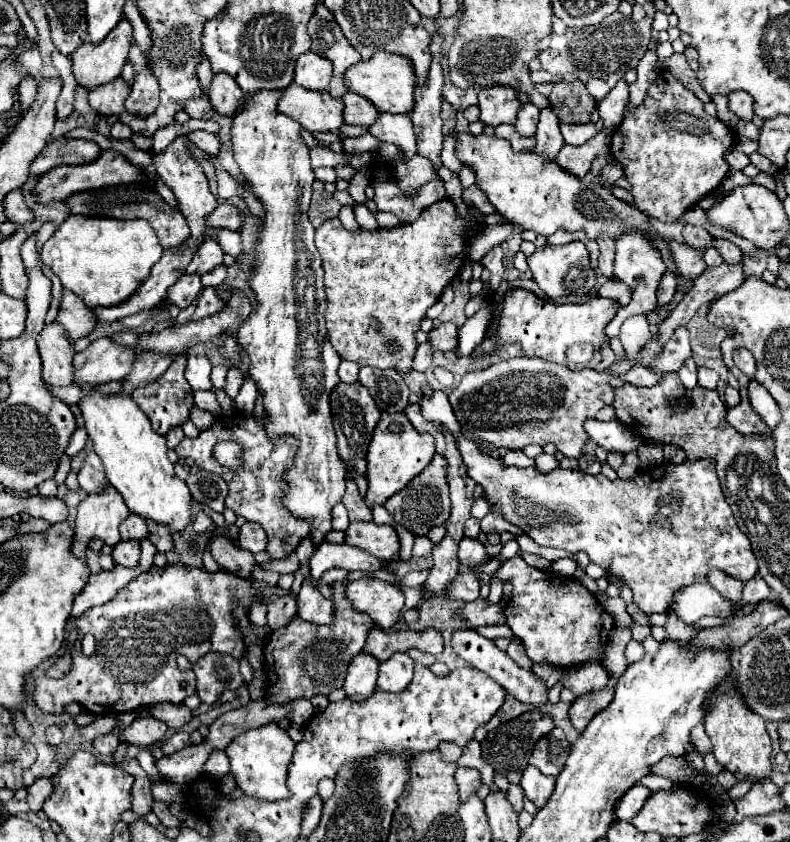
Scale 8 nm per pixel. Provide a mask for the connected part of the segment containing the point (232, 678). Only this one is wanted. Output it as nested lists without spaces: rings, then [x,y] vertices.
[[[212,652],[200,658],[192,668],[196,674],[196,692],[204,704],[216,704],[224,690],[236,690],[242,684],[242,674],[238,670],[238,660]]]

